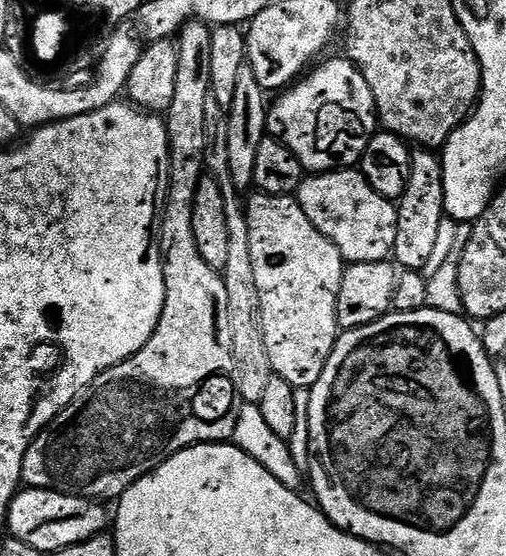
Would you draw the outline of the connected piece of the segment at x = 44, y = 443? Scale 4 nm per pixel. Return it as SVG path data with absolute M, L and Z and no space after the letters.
M189 21L182 26L182 30L178 32L176 36L176 46L178 49L178 64L176 65L176 93L172 93L172 105L169 111L165 112L164 122L166 124L166 132L170 138L170 161L168 164L168 178L164 183L164 202L160 207L160 246L164 252L164 258L162 260L162 268L164 269L164 281L166 282L166 296L164 297L164 309L160 313L160 321L156 325L156 329L152 333L152 337L145 345L140 348L138 352L132 357L128 357L123 363L117 363L115 367L109 367L107 371L102 371L94 378L90 384L87 385L79 393L74 400L65 407L59 415L51 421L49 425L42 430L42 432L36 436L34 440L30 442L30 448L28 453L22 459L22 483L26 487L39 487L40 489L48 489L49 491L59 491L60 493L68 493L69 495L79 495L85 499L97 499L99 501L107 501L106 499L111 499L111 501L117 500L123 493L130 488L132 484L136 482L140 477L144 477L150 471L155 471L157 467L164 462L165 459L170 459L176 453L180 453L184 449L189 447L194 447L198 443L225 443L227 441L233 440L234 430L236 429L236 421L238 420L238 407L232 405L232 407L221 407L221 403L226 399L226 387L228 391L228 384L231 382L232 376L234 375L234 354L232 353L232 329L228 329L228 289L226 288L226 283L223 281L221 274L216 269L212 269L212 265L208 265L200 257L200 249L196 249L196 237L192 237L192 201L196 197L196 185L204 177L204 168L206 162L204 161L204 101L208 101L212 98L210 94L210 70L212 69L212 30L207 24L199 23L197 21Z

